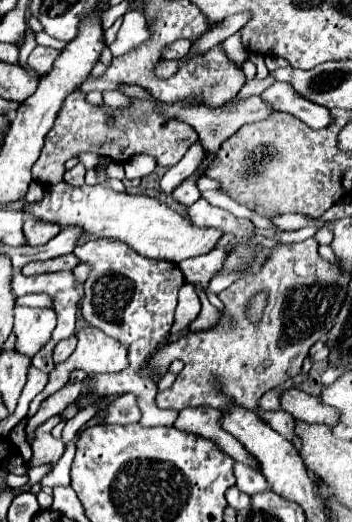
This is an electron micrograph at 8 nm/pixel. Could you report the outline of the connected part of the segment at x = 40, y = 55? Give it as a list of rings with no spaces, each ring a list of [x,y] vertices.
[[[37,45],[31,52],[31,55],[29,55],[25,67],[35,71],[39,77],[43,77],[43,75],[47,75],[53,69],[53,63],[55,63],[55,59],[59,55],[61,55],[59,49]]]

